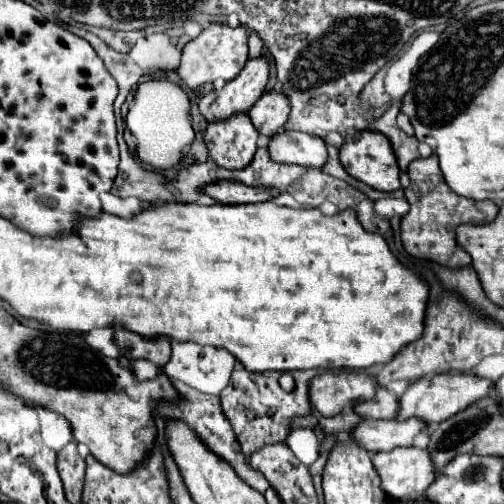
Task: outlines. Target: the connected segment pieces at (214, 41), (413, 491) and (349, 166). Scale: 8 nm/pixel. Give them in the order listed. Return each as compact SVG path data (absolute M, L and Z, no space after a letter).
M212 23L196 39L186 43L186 47L182 51L182 61L180 61L180 67L178 67L176 73L180 75L180 79L190 89L198 89L206 83L214 83L216 79L232 81L242 71L246 61L248 61L248 35L246 35L246 29L242 25L236 27L236 29L230 29L228 25Z
M396 447L386 453L376 453L372 463L382 479L382 489L398 501L420 499L434 481L434 461L428 449Z
M356 131L344 139L340 147L340 161L344 169L358 181L378 189L378 191L396 191L400 189L400 167L394 155L394 149L386 135L378 131Z

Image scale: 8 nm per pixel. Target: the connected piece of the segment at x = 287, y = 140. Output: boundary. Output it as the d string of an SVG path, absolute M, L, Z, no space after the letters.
M282 131L268 143L270 155L280 163L296 163L304 167L322 167L328 159L326 143L318 135L300 131Z

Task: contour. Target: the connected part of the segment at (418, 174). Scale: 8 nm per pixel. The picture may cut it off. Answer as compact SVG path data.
M430 155L426 159L416 159L408 167L410 187L404 189L410 203L410 211L402 217L402 243L404 249L418 259L432 259L448 267L462 267L470 263L470 255L456 241L456 227L460 223L488 223L498 215L496 203L476 203L474 199L464 199L456 195L444 181L438 167L438 157Z

